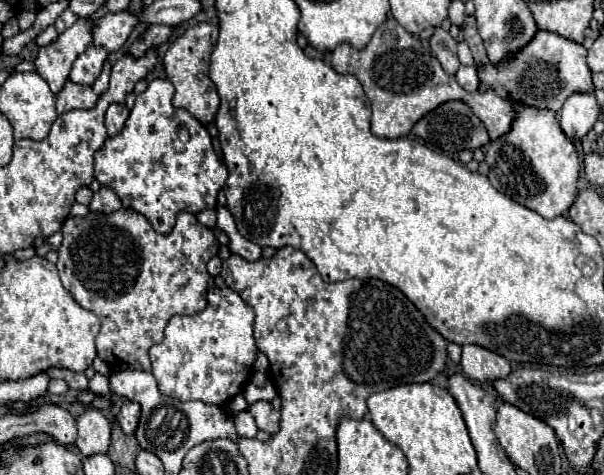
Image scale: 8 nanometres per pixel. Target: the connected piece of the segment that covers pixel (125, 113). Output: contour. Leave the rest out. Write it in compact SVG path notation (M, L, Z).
M111 103L109 105L109 109L105 113L105 127L107 127L109 137L117 135L123 129L127 117L129 117L129 109L125 103Z

